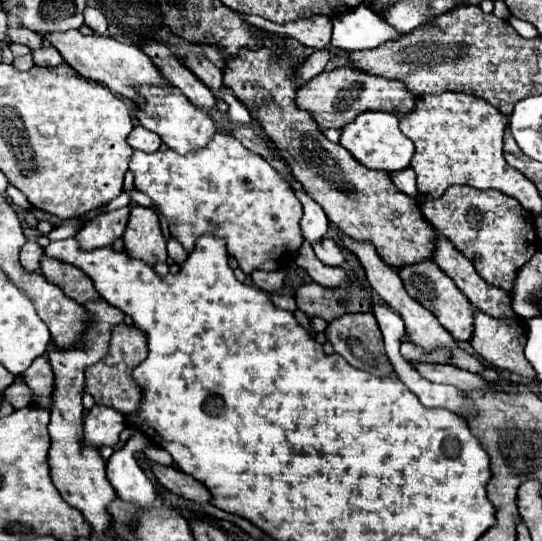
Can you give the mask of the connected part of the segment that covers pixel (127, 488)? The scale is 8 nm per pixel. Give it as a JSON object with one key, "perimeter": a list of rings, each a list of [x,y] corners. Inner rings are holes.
{"perimeter":[[[135,430],[123,448],[117,448],[107,462],[107,478],[115,488],[117,496],[125,502],[141,508],[151,508],[157,498],[157,490],[135,460],[135,452],[143,452],[149,440],[143,432]]]}

